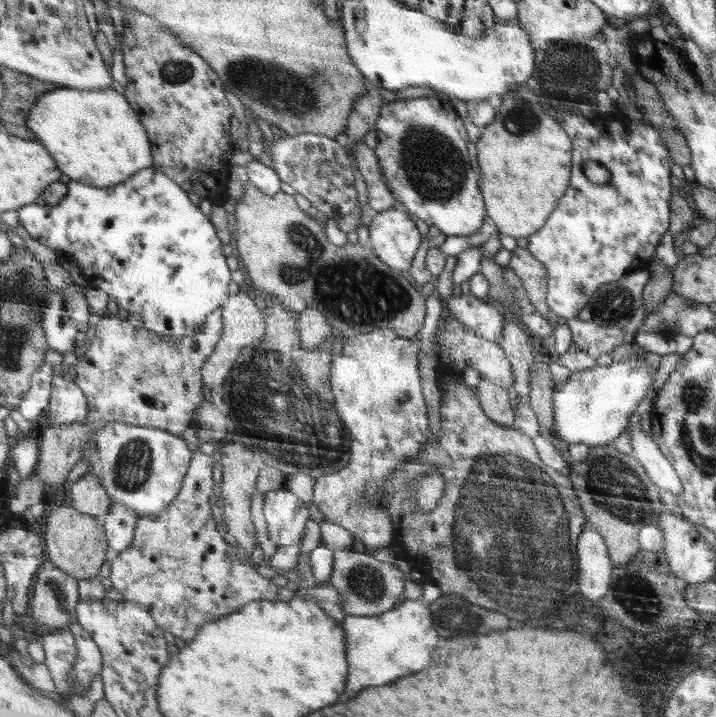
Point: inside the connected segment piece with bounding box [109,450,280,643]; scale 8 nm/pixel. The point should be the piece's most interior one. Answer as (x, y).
(178, 567)

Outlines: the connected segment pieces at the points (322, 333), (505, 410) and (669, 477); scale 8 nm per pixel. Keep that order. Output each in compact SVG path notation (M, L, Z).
M308 306L304 312L300 312L300 340L304 350L316 351L322 342L334 338L334 330L327 319L314 306Z
M482 379L479 387L479 401L488 419L500 425L513 427L515 425L515 412L510 406L508 391L503 387L494 385L487 379Z
M632 414L632 418L626 431L630 431L630 444L633 448L634 456L644 465L648 476L661 492L670 492L676 498L682 494L683 485L681 484L678 473L674 470L672 464L666 460L661 453L658 444L654 442L652 436L647 436L642 430L639 414Z

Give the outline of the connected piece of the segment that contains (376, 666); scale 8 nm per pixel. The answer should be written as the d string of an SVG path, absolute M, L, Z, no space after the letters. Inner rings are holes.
M406 599L400 606L378 616L346 616L343 623L348 660L347 680L352 678L352 686L348 686L348 694L344 694L344 698L352 698L366 686L388 684L396 678L426 668L430 652L438 644L432 610L428 603L418 599Z

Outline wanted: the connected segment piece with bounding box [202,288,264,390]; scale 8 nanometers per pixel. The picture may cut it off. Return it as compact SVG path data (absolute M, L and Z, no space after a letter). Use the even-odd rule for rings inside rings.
M238 288L233 295L228 298L227 302L221 308L223 336L220 337L219 345L215 347L215 352L207 359L203 366L202 376L204 385L211 390L216 387L222 387L228 372L232 369L234 361L238 357L240 350L244 347L255 346L260 344L264 337L264 320L258 308L254 306L252 298L248 298L244 290Z

